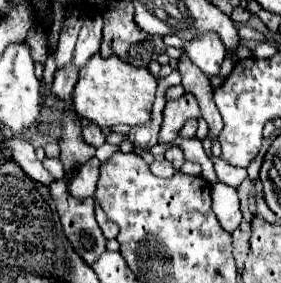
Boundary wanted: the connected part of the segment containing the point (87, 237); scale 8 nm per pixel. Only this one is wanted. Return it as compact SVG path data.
M56 180L48 184L48 188L52 200L56 202L66 238L80 254L80 258L86 264L92 264L106 250L106 238L102 236L102 230L94 218L94 198L72 198L64 180Z

